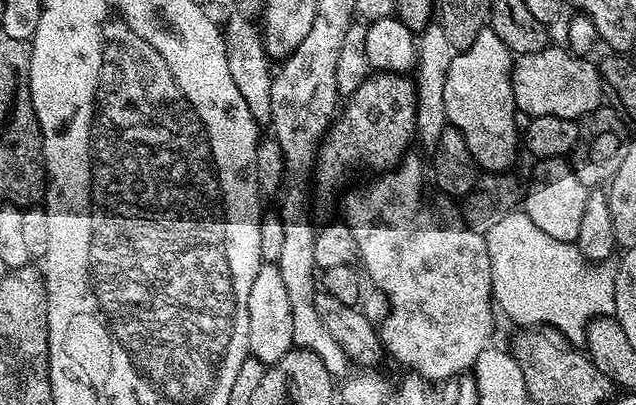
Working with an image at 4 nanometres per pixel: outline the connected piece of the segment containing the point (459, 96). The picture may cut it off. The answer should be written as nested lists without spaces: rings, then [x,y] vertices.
[[[488,27],[481,31],[481,35],[477,35],[477,39],[473,39],[468,49],[456,52],[445,80],[445,115],[450,128],[465,135],[465,143],[469,143],[469,151],[473,151],[473,159],[479,164],[480,170],[488,174],[506,174],[515,161],[515,148],[521,145],[521,134],[513,121],[516,108],[511,82],[512,68],[513,54],[509,47]]]

